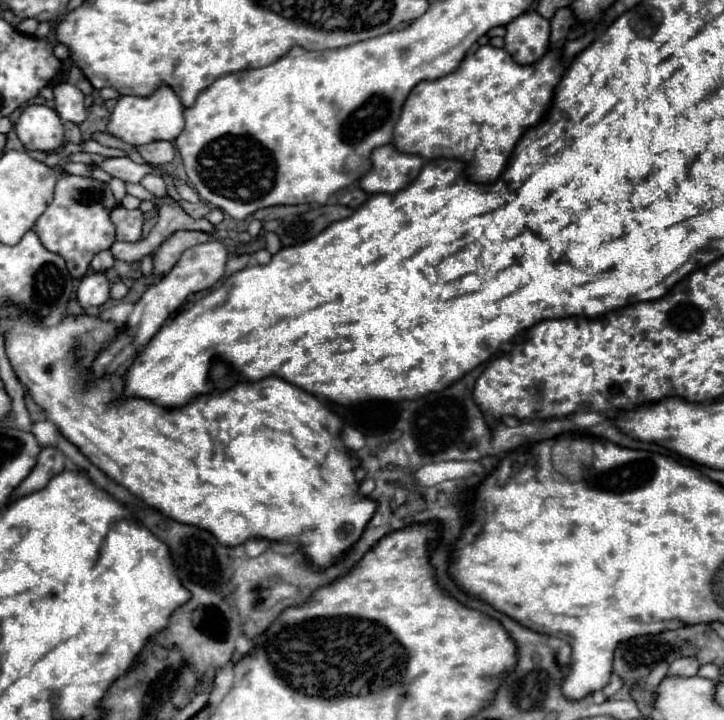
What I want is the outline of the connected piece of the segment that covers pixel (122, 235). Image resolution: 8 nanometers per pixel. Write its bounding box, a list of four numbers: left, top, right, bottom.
[111,206,143,242]

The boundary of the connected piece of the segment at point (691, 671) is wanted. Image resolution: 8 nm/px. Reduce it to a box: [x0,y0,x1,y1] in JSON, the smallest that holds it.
[667,658,699,678]

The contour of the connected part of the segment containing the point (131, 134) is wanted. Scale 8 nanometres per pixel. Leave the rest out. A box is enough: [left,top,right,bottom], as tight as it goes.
[107,86,183,146]

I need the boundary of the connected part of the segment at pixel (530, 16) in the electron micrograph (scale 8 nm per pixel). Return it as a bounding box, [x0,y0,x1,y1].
[505,12,551,66]

